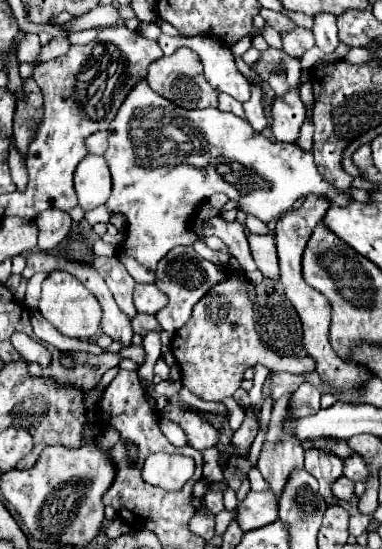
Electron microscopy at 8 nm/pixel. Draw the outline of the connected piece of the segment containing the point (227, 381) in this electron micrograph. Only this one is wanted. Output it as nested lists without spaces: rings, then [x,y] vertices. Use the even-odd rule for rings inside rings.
[[[231,275],[195,305],[187,325],[175,333],[171,351],[181,369],[183,385],[205,401],[223,401],[225,397],[231,397],[239,389],[245,369],[255,363],[263,363],[269,371],[287,371],[295,375],[315,371],[315,359],[281,357],[263,345],[255,329],[253,303],[245,287]]]

